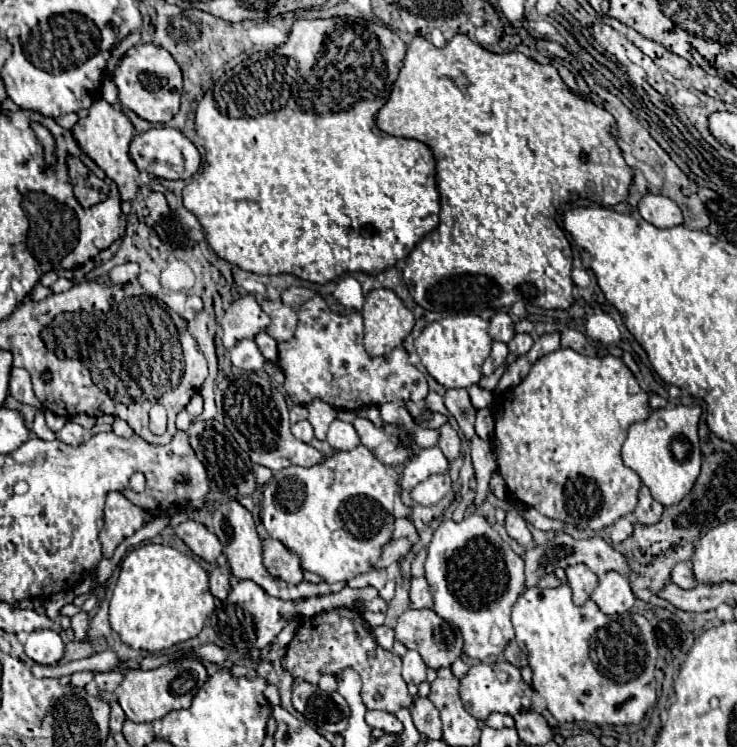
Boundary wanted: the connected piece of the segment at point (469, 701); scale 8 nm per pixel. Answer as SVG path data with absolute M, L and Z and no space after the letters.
M481 662L477 666L471 666L469 674L461 678L463 708L477 720L485 720L491 712L513 716L519 710L525 710L525 708L531 710L533 694L535 694L535 690L523 682L519 668L509 662L501 662L501 664L499 662L491 662L491 664Z

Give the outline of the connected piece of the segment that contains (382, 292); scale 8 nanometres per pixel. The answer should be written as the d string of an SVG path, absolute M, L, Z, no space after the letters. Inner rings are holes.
M387 288L371 290L361 314L365 318L365 350L371 358L383 356L401 346L415 324L413 312L393 290Z

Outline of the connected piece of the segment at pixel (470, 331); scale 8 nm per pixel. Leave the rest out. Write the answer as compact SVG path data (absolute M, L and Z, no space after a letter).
M450 314L423 328L415 350L427 372L445 388L469 388L481 378L481 364L491 354L489 322L475 314Z

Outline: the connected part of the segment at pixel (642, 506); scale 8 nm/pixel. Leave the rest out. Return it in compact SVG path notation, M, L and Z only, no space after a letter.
M641 486L639 492L639 504L635 508L635 518L641 526L653 526L655 522L659 522L661 514L663 514L663 506L651 496L651 492L647 490L647 486Z

